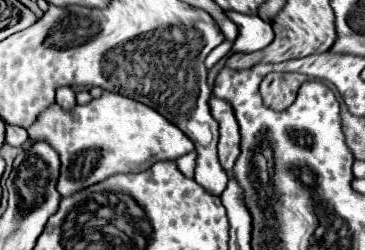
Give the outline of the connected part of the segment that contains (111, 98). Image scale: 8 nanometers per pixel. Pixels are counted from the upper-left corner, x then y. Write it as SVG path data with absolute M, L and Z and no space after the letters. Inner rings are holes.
M102 92L100 98L92 98L88 104L76 104L72 110L64 110L58 104L50 104L42 112L32 128L28 128L30 140L44 140L50 144L62 160L58 192L70 196L106 176L119 173L136 173L147 170L160 160L176 160L178 156L194 150L188 136L168 122L162 114L114 92Z

